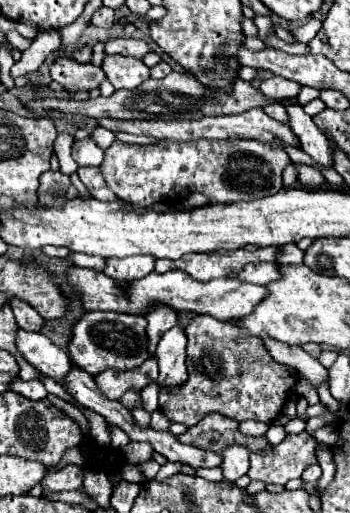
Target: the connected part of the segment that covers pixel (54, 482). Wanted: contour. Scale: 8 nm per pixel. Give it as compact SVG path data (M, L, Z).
M66 465L56 473L48 473L42 479L42 489L46 491L70 491L82 489L82 469L76 465Z

